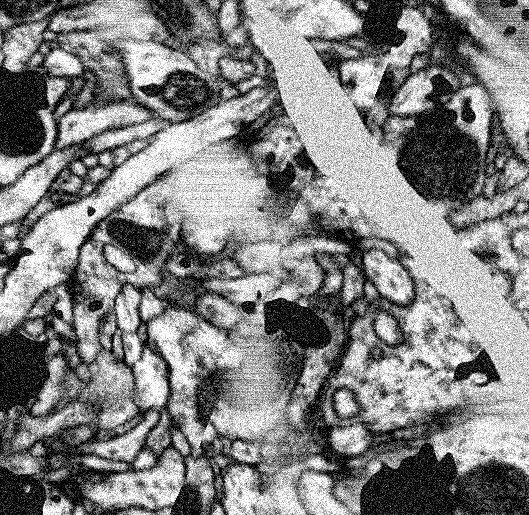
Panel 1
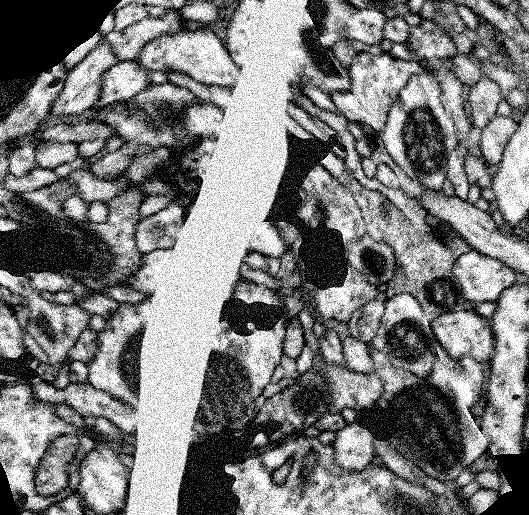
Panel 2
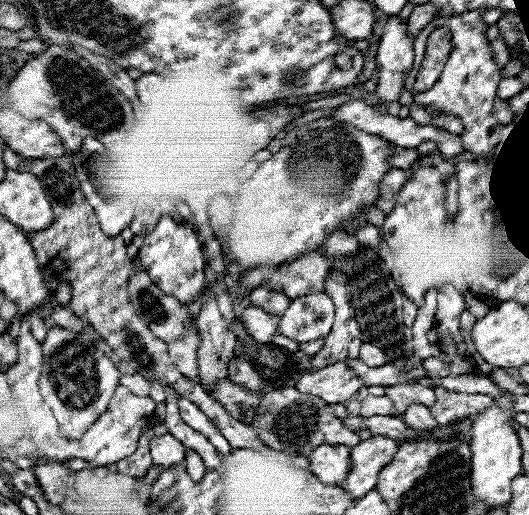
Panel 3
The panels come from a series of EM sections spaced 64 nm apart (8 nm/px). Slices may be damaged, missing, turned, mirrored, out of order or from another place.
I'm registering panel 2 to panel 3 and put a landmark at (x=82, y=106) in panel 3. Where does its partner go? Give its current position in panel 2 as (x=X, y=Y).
(x=431, y=414)

